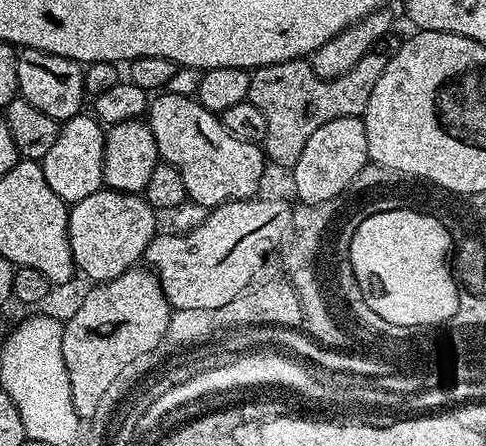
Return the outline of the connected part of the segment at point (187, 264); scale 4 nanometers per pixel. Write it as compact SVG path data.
M255 196L239 202L226 202L223 206L215 206L194 231L189 231L187 234L162 232L148 244L145 265L162 281L164 296L175 311L187 307L219 310L224 304L228 304L228 300L235 300L236 296L243 294L243 291L253 283L250 281L261 272L262 266L267 261L262 255L262 250L266 250L270 242L276 242L274 238L281 243L292 226L291 203L286 203L282 198L262 197Z

